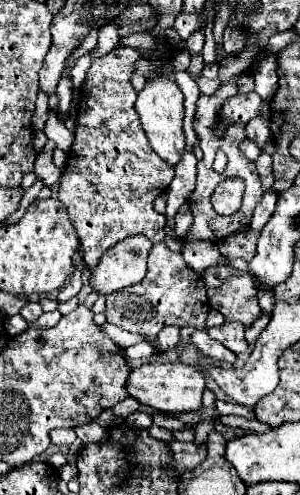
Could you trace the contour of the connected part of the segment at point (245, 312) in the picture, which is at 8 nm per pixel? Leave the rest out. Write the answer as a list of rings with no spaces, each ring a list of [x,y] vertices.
[[[218,264],[204,272],[204,284],[210,306],[226,320],[240,320],[246,328],[250,328],[262,316],[258,288],[248,272]]]

